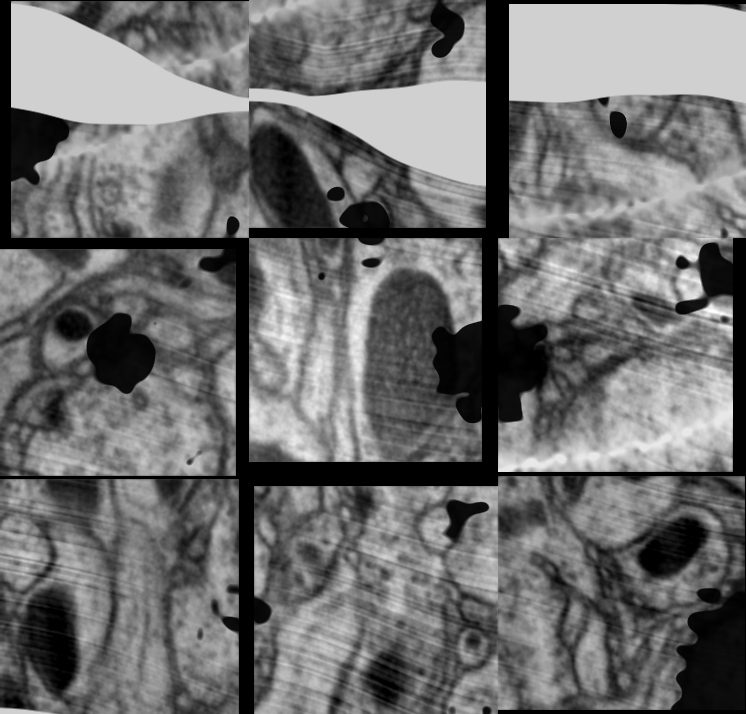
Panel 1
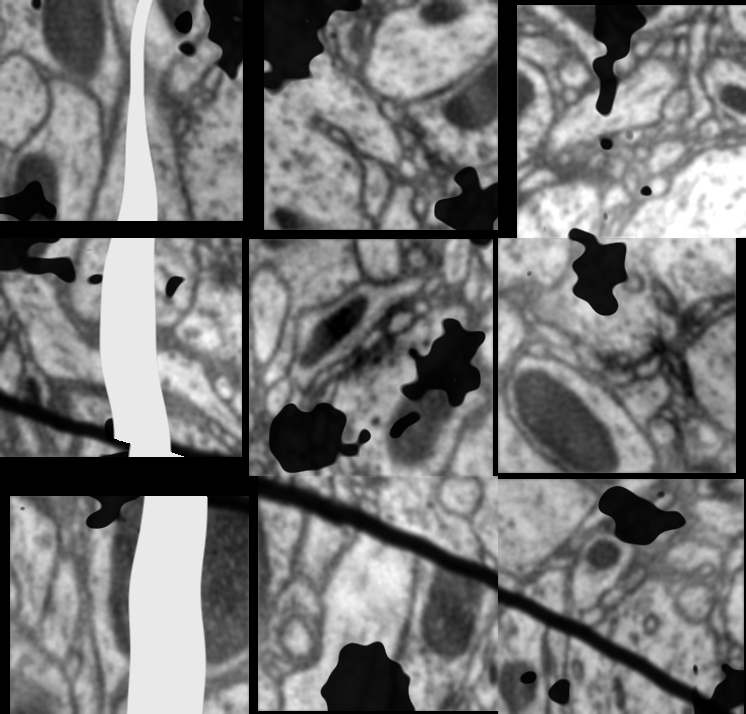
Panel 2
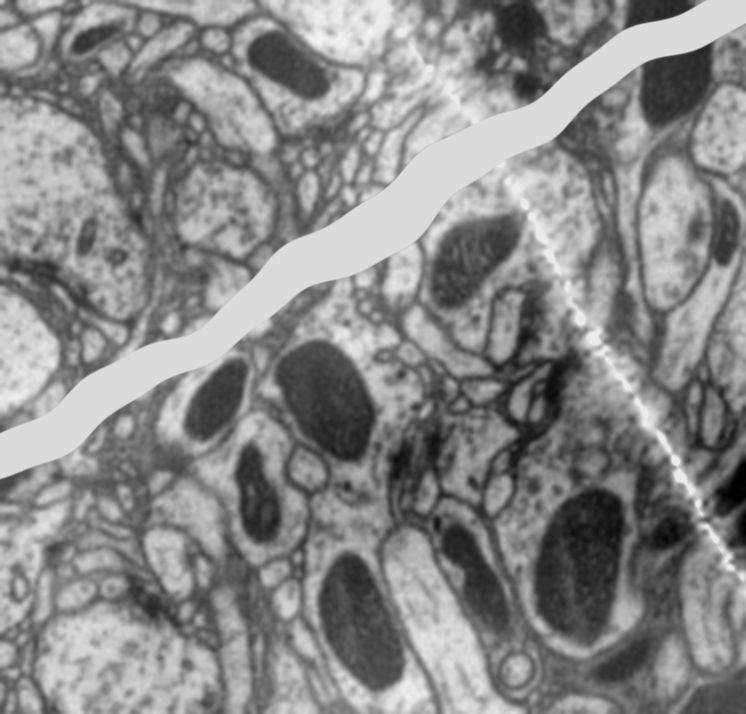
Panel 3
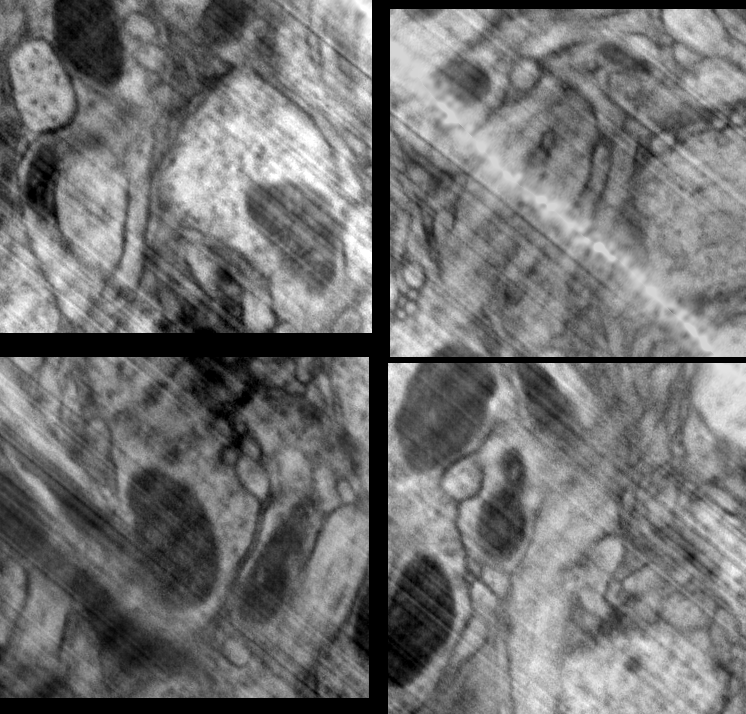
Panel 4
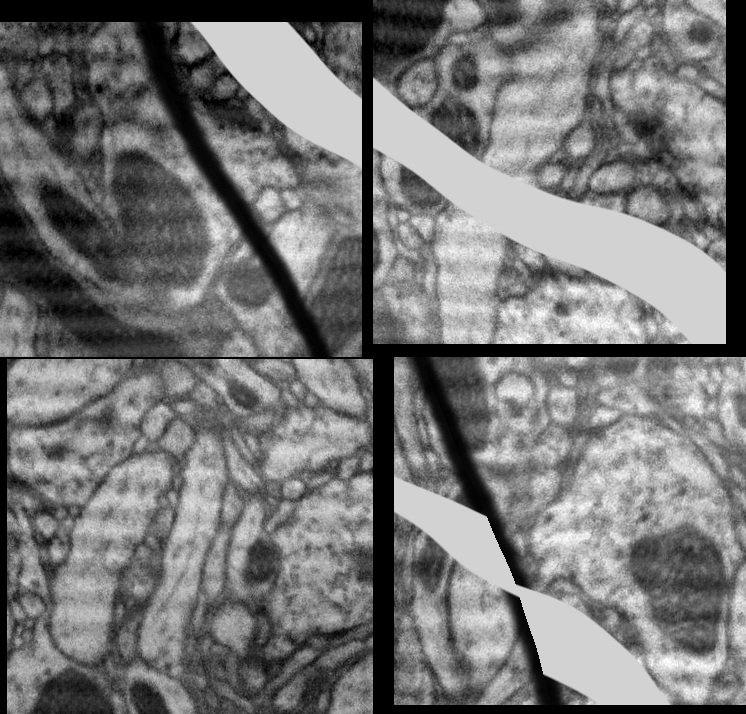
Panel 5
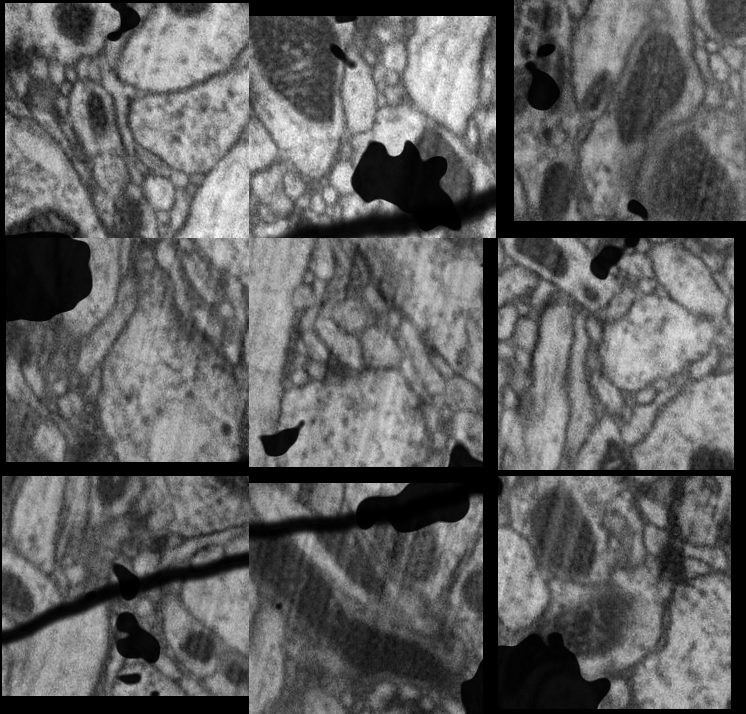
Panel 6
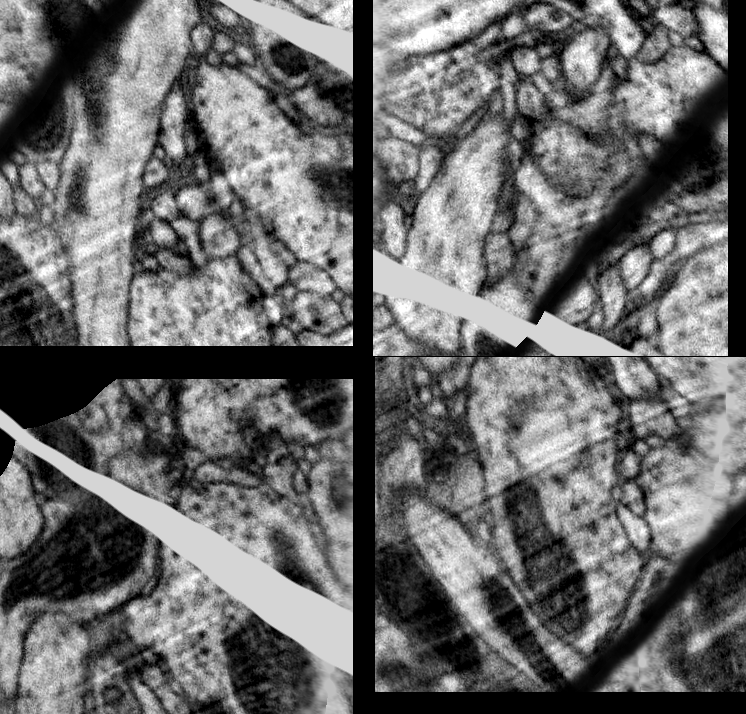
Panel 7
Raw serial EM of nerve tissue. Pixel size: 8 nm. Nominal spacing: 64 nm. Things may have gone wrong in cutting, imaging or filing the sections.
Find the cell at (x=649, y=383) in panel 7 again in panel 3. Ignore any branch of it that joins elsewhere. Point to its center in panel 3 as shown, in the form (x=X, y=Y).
(x=502, y=341)

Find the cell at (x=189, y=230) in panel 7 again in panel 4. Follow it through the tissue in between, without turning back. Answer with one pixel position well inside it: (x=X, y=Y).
(x=647, y=607)

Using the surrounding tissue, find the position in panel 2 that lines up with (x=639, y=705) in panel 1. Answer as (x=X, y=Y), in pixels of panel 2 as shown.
(x=429, y=277)

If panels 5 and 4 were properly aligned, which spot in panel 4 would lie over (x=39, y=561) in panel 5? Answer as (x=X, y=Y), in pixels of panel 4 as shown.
(x=424, y=232)

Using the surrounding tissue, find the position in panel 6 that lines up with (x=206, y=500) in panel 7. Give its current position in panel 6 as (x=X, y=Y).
(x=697, y=597)

